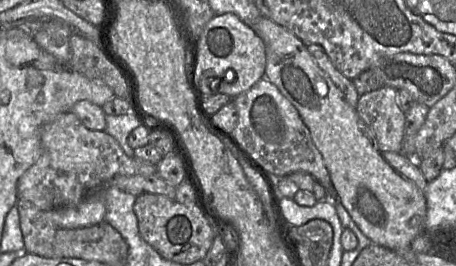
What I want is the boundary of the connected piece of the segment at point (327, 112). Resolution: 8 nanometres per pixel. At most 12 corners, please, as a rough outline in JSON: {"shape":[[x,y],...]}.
{"shape":[[265,17],[265,78],[292,103],[371,243],[424,232],[418,162],[380,148],[303,42]]}

